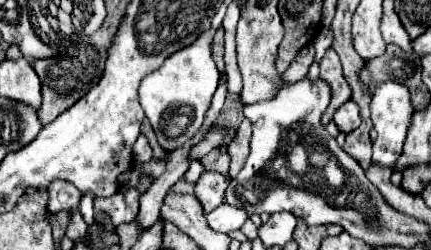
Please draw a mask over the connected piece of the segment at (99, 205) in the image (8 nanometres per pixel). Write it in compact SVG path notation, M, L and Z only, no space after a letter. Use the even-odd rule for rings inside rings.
M124 187L118 189L112 197L98 197L94 201L94 211L108 211L108 215L112 217L112 221L116 225L124 223L124 221L132 221L138 213L138 197L140 193L136 193L134 187Z

